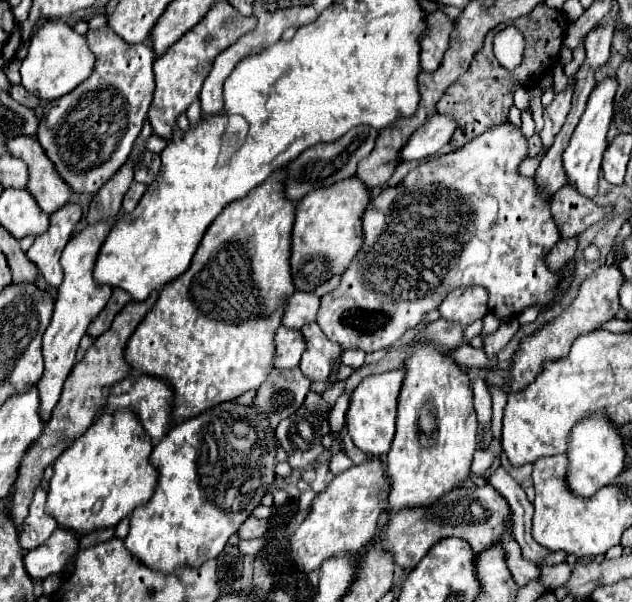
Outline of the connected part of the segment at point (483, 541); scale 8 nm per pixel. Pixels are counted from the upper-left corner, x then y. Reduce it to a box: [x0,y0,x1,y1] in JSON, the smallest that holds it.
[379,484,511,570]

